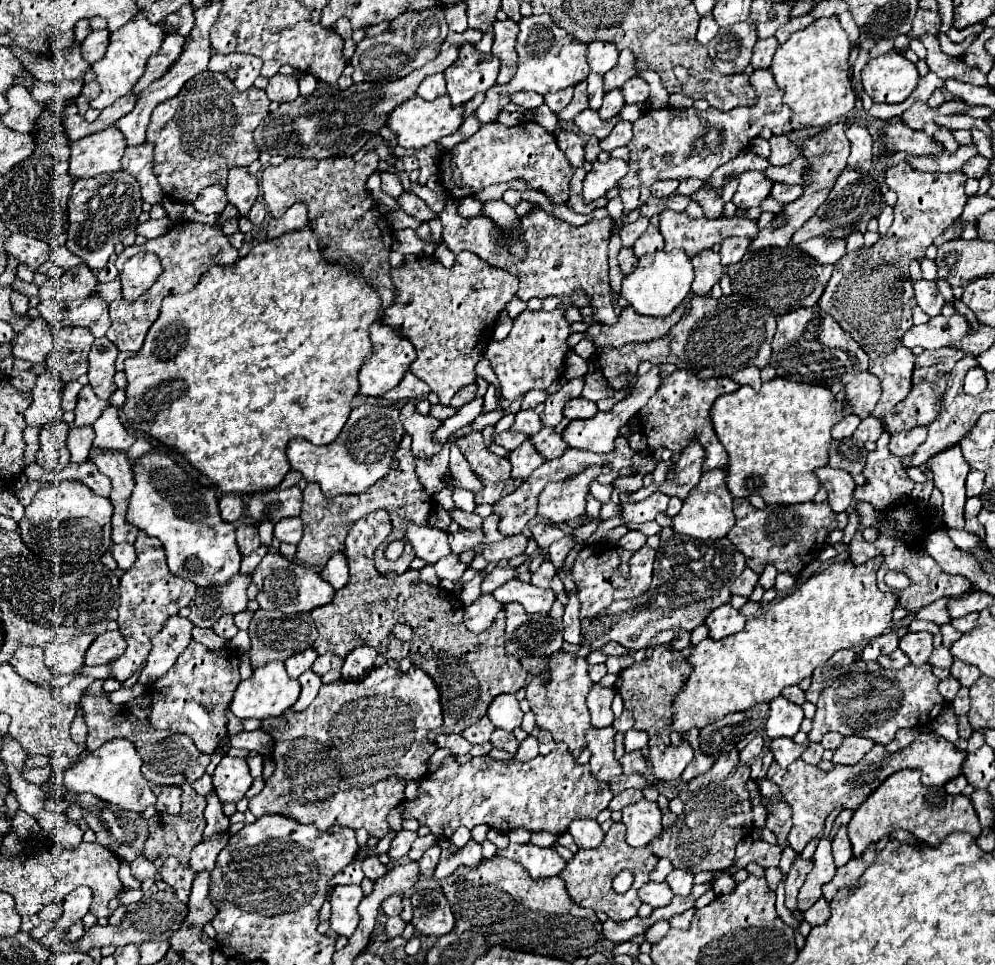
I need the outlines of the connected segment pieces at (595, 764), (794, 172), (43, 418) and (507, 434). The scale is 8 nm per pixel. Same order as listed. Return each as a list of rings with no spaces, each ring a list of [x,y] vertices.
[[[590,727],[586,739],[588,739],[588,749],[592,753],[590,757],[590,769],[592,775],[600,781],[610,781],[612,777],[622,775],[622,767],[614,757],[614,729],[596,729]]]
[[[798,157],[794,159],[792,163],[788,165],[782,165],[782,167],[768,167],[764,169],[764,175],[770,179],[770,181],[778,181],[778,183],[790,183],[790,185],[802,185],[802,171],[806,167],[806,159],[804,157]]]
[[[46,369],[36,377],[36,385],[32,389],[32,405],[24,411],[24,419],[28,425],[46,425],[64,415],[60,407],[60,395],[62,395],[62,379]]]
[[[512,429],[494,433],[494,443],[502,445],[506,451],[514,451],[514,449],[520,447],[526,439],[528,439],[528,435],[524,435],[524,433],[516,433],[516,431],[512,431]]]

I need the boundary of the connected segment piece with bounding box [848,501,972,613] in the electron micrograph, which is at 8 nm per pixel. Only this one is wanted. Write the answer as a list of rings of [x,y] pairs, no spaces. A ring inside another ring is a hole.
[[[858,501],[856,503],[856,511],[860,515],[860,527],[854,533],[852,543],[848,545],[850,563],[862,563],[862,561],[868,561],[868,559],[872,559],[876,555],[882,555],[884,561],[882,561],[882,567],[878,571],[878,575],[880,575],[878,587],[882,591],[886,591],[886,585],[882,581],[882,577],[884,577],[886,571],[896,569],[896,571],[906,573],[912,579],[912,583],[910,583],[908,589],[894,591],[898,595],[898,607],[904,607],[908,613],[912,613],[912,611],[918,611],[924,605],[930,605],[932,601],[936,601],[940,597],[966,597],[966,595],[972,593],[970,581],[966,577],[942,573],[940,567],[936,565],[936,561],[930,555],[926,555],[926,551],[922,547],[922,541],[924,541],[924,537],[930,531],[930,519],[932,519],[932,515],[924,507],[920,507],[916,503],[904,503],[904,505],[896,505],[896,507],[888,509],[888,511],[874,511],[874,507],[870,503]],[[866,527],[878,529],[878,539],[876,541],[868,543],[862,537],[862,531]]]

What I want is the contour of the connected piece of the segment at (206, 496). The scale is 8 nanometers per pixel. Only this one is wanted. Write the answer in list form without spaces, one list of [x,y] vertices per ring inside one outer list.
[[[158,451],[142,457],[132,473],[136,485],[126,517],[140,531],[162,541],[170,571],[198,587],[226,585],[240,571],[242,555],[236,545],[234,525],[220,519],[216,493],[196,483],[168,455]]]

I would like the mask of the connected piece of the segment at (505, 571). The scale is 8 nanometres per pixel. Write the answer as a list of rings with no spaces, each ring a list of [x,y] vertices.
[[[504,565],[504,567],[494,567],[494,569],[490,569],[490,571],[486,573],[484,581],[482,581],[482,593],[484,593],[484,595],[492,593],[496,587],[500,587],[500,585],[506,583],[506,581],[510,581],[512,577],[516,577],[516,575],[514,575],[514,567]]]

